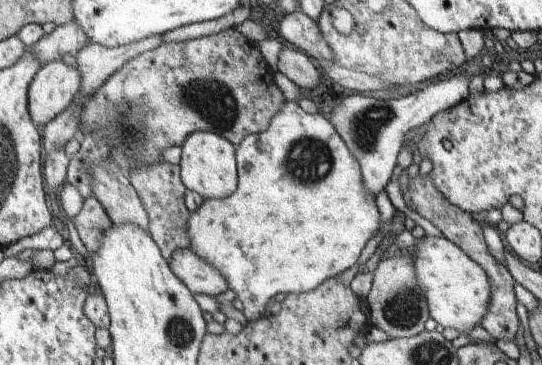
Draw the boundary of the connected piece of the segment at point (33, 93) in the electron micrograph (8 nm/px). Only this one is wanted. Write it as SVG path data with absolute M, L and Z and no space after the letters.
M54 61L42 67L29 90L29 111L38 126L46 126L76 99L83 76L76 68Z

